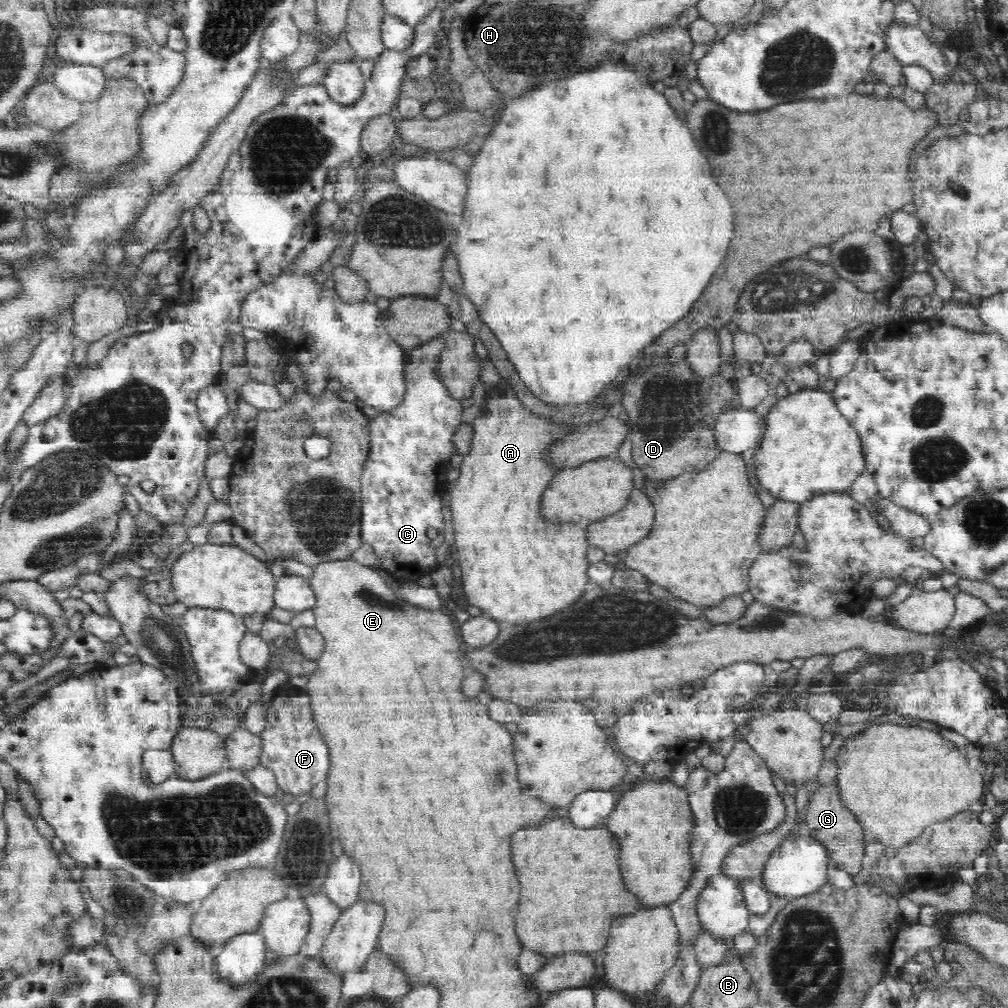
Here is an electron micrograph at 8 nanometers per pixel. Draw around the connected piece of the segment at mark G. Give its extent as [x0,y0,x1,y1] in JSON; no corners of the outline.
[805,785,868,876]

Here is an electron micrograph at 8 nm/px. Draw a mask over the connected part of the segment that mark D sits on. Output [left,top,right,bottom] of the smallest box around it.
[620,357,740,480]

